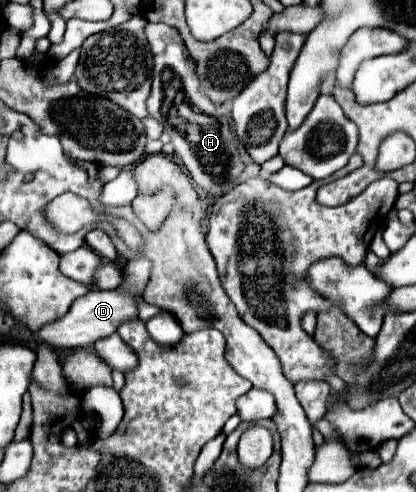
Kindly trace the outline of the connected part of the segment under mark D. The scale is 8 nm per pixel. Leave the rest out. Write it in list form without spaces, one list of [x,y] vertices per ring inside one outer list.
[[[122,287],[112,289],[112,291],[104,291],[104,289],[94,289],[90,293],[86,293],[84,297],[76,299],[70,307],[70,311],[60,317],[58,321],[44,325],[38,331],[38,337],[44,339],[46,343],[52,343],[54,347],[62,347],[62,349],[76,349],[76,347],[92,347],[96,339],[100,337],[110,337],[112,333],[116,333],[116,329],[130,319],[138,319],[138,301],[142,299],[142,295],[132,295],[128,291],[124,291]]]

